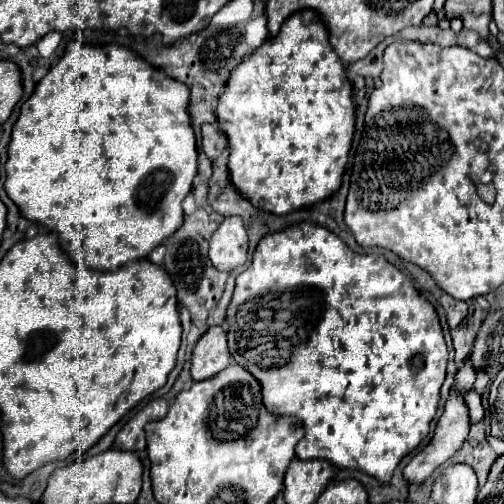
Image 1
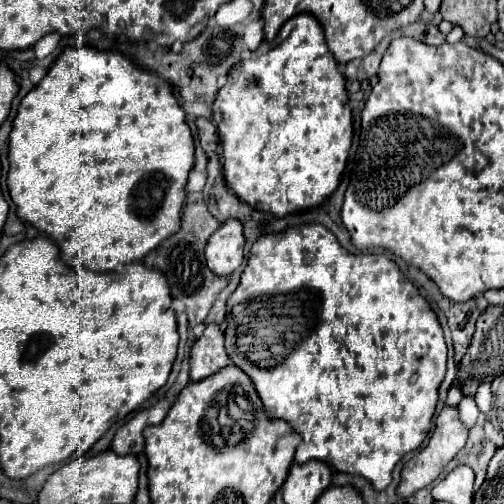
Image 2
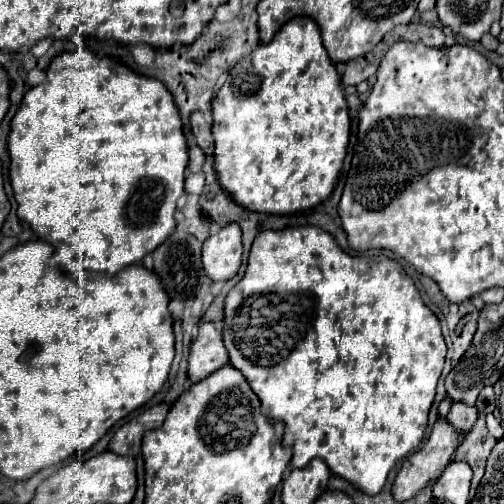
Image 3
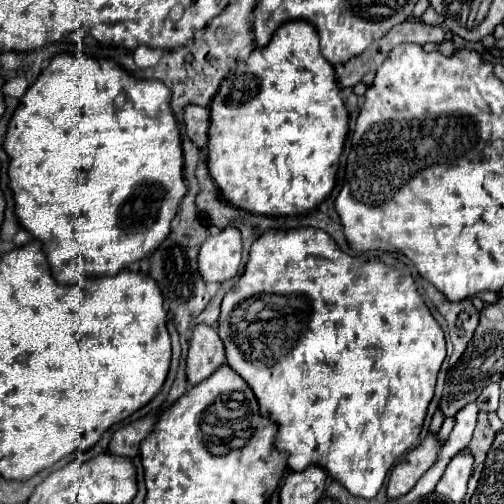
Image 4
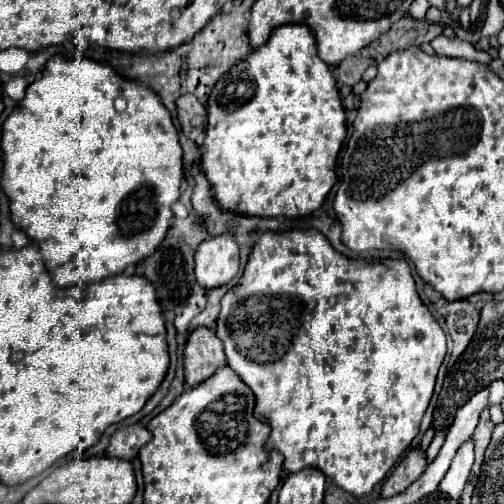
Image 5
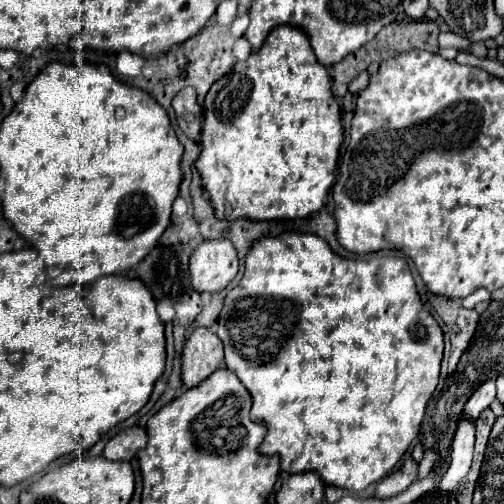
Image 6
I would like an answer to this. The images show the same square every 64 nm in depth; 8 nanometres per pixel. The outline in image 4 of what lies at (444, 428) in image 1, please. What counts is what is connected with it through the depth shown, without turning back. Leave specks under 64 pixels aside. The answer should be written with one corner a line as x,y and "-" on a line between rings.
436,434
426,436
418,446
414,446
414,450
410,450
392,470
386,488
388,498
392,500
408,492
408,488
412,488
412,484
416,484
416,480
432,466
432,460
436,460
436,452
440,452
440,448
442,444

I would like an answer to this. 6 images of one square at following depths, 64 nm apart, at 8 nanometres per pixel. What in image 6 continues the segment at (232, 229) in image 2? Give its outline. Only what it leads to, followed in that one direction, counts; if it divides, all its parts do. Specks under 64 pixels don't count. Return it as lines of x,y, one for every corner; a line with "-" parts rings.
204,240
190,256
190,282
196,292
216,294
238,274
238,256
228,240

